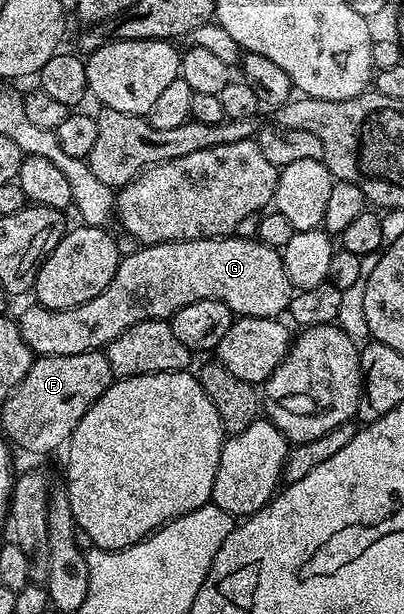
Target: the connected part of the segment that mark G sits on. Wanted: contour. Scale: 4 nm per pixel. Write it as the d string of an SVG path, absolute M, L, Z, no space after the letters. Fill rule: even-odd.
M228 235L192 241L162 241L156 245L144 245L136 250L136 253L131 253L128 257L126 254L120 260L109 287L105 287L101 295L93 295L89 303L68 309L50 309L38 303L31 303L31 306L17 317L17 324L21 337L31 348L32 354L56 357L103 351L109 343L113 343L113 339L117 339L117 335L121 335L121 331L129 331L129 327L137 323L170 319L177 311L181 311L181 307L189 307L189 303L197 303L201 299L225 303L225 307L229 307L232 314L244 317L278 318L288 312L293 286L285 271L282 252L269 247L264 241Z

